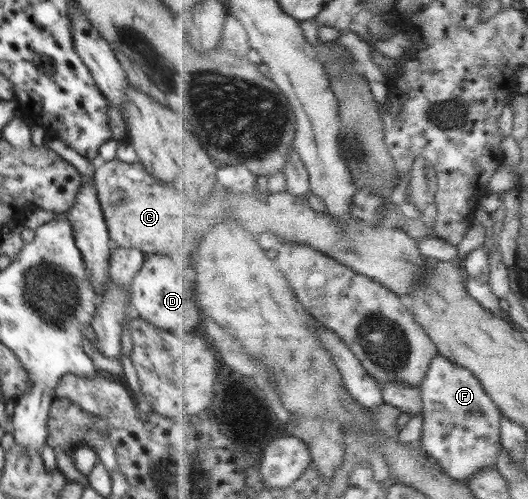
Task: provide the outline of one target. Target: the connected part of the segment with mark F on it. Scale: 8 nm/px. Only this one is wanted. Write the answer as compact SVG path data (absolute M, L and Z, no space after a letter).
M441 354L432 361L428 379L421 387L424 400L422 443L430 454L440 460L447 474L469 482L482 470L498 466L503 449L504 410L469 368Z

